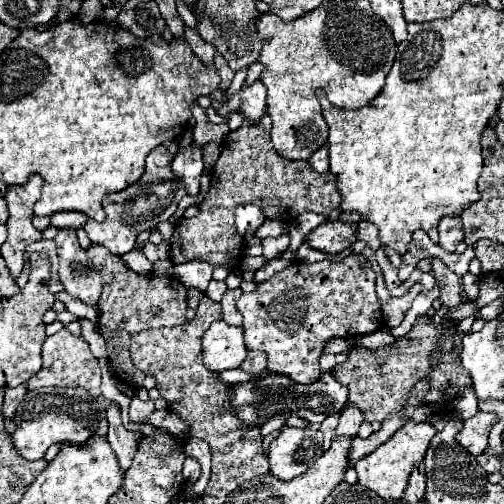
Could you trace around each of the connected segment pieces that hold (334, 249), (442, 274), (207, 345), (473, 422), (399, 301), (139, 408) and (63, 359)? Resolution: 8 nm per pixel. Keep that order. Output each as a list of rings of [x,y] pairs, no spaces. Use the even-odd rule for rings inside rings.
[[[324,222],[316,230],[308,234],[308,246],[326,252],[326,254],[338,254],[350,244],[356,242],[356,230],[358,224],[354,222]]]
[[[432,258],[432,272],[436,282],[440,284],[440,300],[444,302],[444,306],[452,308],[462,304],[462,296],[460,296],[460,276],[456,276],[440,258]]]
[[[224,320],[214,322],[202,338],[202,348],[206,368],[216,372],[240,368],[248,354],[244,344],[244,328],[230,326]]]
[[[478,412],[476,416],[464,420],[462,432],[456,436],[460,446],[464,446],[472,456],[480,456],[488,448],[488,434],[498,422],[498,416],[492,412]]]
[[[414,284],[404,296],[400,298],[390,298],[386,302],[382,302],[382,314],[384,314],[384,320],[386,320],[386,326],[388,328],[396,328],[400,326],[400,322],[404,320],[408,308],[412,306],[414,298],[422,292],[422,284]]]
[[[132,398],[132,404],[130,404],[130,420],[132,422],[142,422],[148,414],[154,412],[154,400],[138,400],[138,398]]]
[[[62,328],[60,332],[48,336],[42,344],[42,370],[28,380],[28,390],[38,390],[42,386],[56,386],[56,388],[84,388],[90,396],[100,396],[100,366],[98,360],[92,356],[84,338],[76,338]]]

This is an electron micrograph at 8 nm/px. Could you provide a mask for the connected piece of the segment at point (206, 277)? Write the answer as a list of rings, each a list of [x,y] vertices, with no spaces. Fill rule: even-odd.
[[[192,260],[184,264],[174,264],[174,278],[178,278],[184,286],[196,288],[200,292],[206,292],[210,280],[212,280],[214,266],[204,260]]]

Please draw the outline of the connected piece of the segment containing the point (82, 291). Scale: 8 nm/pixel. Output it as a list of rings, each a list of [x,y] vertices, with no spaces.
[[[60,228],[56,238],[58,256],[60,256],[60,280],[64,290],[80,298],[84,304],[96,306],[100,298],[100,272],[96,272],[86,258],[86,252],[80,248],[76,230]]]

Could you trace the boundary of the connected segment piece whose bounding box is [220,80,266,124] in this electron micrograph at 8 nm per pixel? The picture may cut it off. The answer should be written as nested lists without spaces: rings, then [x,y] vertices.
[[[258,80],[252,86],[244,86],[240,92],[226,98],[226,102],[222,104],[220,110],[224,110],[226,114],[230,114],[230,110],[240,110],[242,116],[250,124],[256,124],[260,120],[260,116],[264,116],[264,112],[266,112],[266,88],[264,88],[264,84]]]

